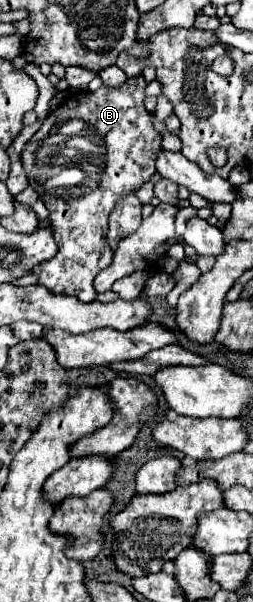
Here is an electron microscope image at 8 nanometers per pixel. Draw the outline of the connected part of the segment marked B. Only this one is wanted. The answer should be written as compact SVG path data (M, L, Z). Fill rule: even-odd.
M128 78L118 88L98 88L96 92L76 94L76 98L66 100L58 108L58 114L52 112L44 120L42 128L22 150L22 166L28 182L42 196L50 212L48 220L52 234L60 244L60 250L52 260L32 268L40 278L40 284L52 294L76 296L82 302L96 300L98 294L92 282L114 258L114 252L106 242L108 216L120 196L138 190L156 172L156 156L162 148L162 136L152 128L150 112L144 108L144 88L146 80ZM72 118L84 120L96 132L96 144L78 150L78 146L70 146L68 140L56 140L56 136L60 136L56 122L64 124ZM88 148L90 154L86 154ZM56 158L58 172L54 168ZM70 168L84 170L86 178L80 178L78 184L64 186L64 172L68 178Z

